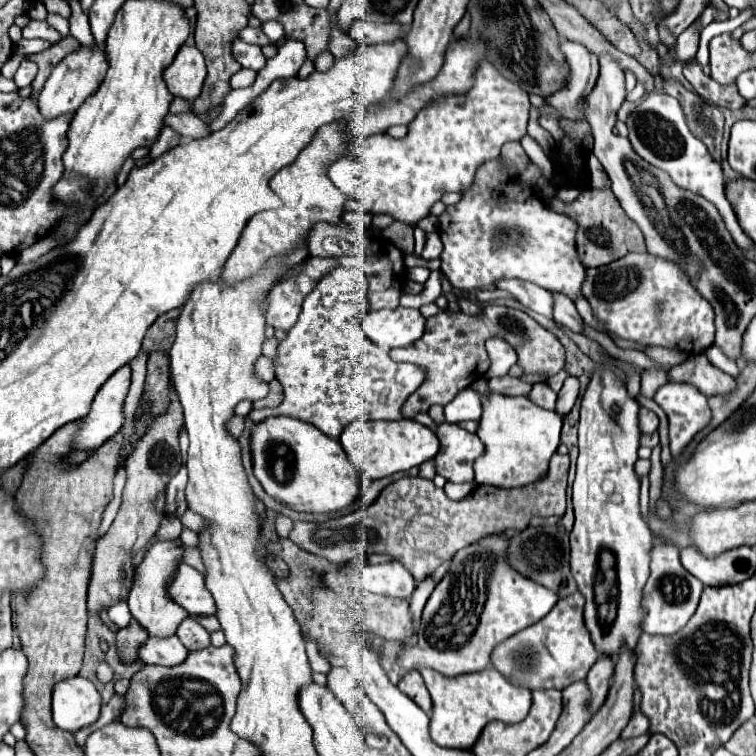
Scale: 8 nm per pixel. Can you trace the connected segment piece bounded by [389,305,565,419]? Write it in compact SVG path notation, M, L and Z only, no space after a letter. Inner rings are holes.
M487 305L477 315L467 315L463 311L457 313L441 311L427 319L425 335L419 341L415 341L409 347L391 349L389 353L393 361L409 361L425 369L425 381L405 401L403 415L407 419L413 419L415 413L427 411L435 403L447 405L461 389L473 385L477 377L483 377L483 373L489 369L489 355L485 349L485 341L491 337L505 339L517 351L519 357L517 365L525 373L545 375L545 379L549 379L551 375L559 373L565 367L565 349L561 341L523 311L499 305Z

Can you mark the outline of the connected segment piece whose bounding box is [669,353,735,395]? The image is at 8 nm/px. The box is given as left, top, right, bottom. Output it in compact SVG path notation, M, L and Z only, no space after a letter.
M705 353L689 355L687 363L671 367L669 381L687 381L701 389L703 395L721 395L735 389L735 379L711 365Z

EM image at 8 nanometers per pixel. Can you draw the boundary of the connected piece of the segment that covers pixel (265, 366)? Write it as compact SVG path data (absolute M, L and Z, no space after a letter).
M261 356L259 363L256 363L256 375L263 381L270 383L275 378L272 359Z

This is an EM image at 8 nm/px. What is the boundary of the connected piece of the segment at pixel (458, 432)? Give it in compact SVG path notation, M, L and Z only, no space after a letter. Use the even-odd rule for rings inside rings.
M443 423L437 429L441 451L437 455L437 473L447 481L463 483L473 479L473 461L483 453L483 443L475 433L459 425Z

